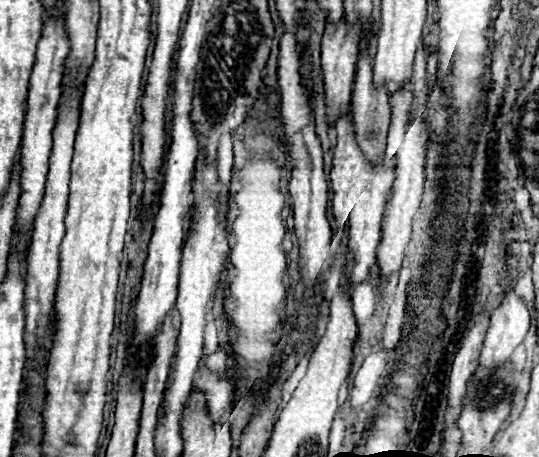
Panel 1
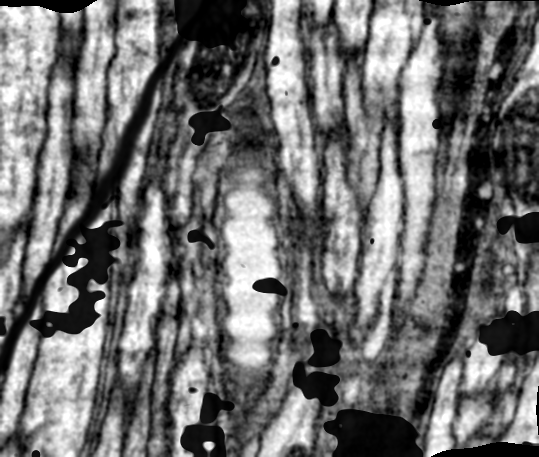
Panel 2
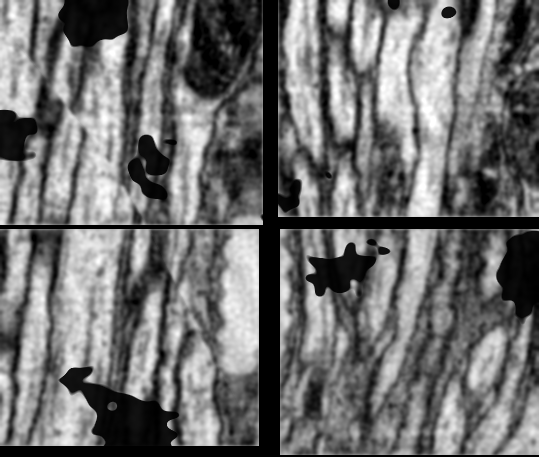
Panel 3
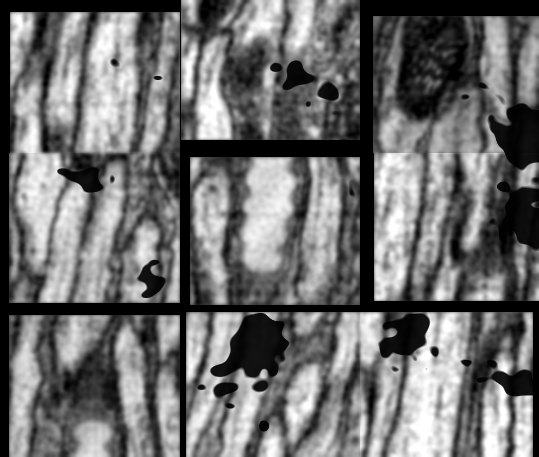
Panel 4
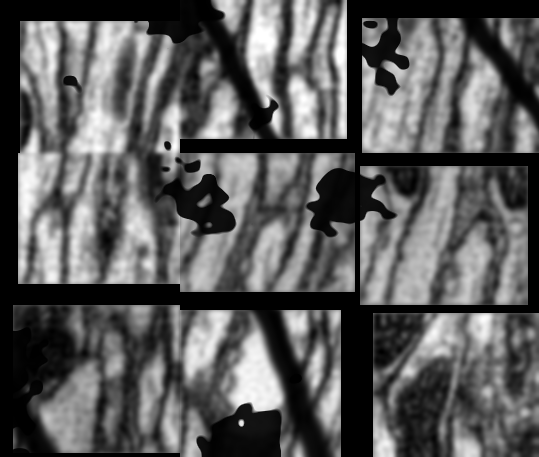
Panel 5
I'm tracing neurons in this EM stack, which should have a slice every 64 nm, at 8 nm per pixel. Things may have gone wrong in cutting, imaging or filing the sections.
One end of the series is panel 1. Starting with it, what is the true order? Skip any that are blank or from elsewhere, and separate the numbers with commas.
1, 2, 3, 4, 5

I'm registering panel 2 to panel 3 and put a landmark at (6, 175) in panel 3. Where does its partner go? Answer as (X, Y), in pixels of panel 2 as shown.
(23, 179)

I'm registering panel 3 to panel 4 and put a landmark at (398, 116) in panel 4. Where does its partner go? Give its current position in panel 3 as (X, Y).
(192, 86)

